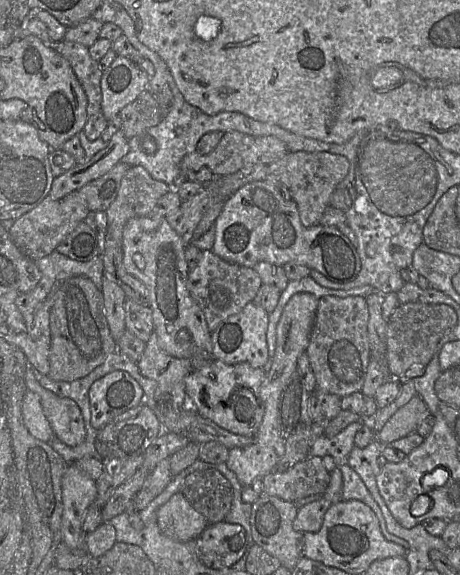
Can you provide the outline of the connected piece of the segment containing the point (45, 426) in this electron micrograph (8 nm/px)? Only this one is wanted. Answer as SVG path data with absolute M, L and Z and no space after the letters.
M28 390L22 403L23 422L29 433L38 440L47 442L55 437L53 430L46 419L39 396Z

